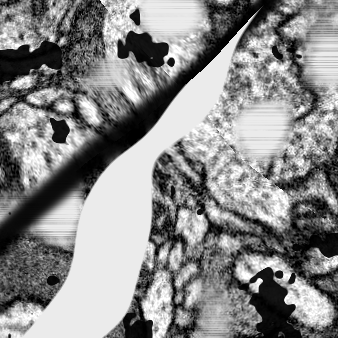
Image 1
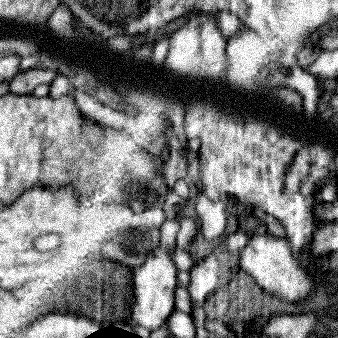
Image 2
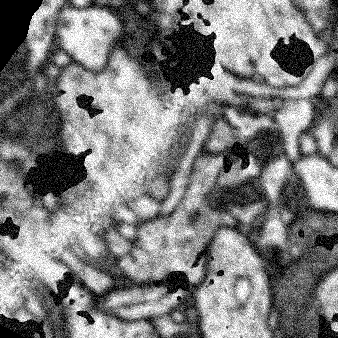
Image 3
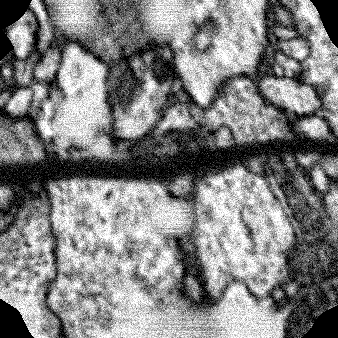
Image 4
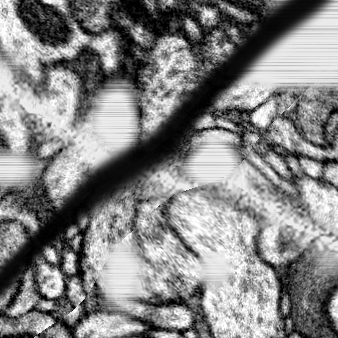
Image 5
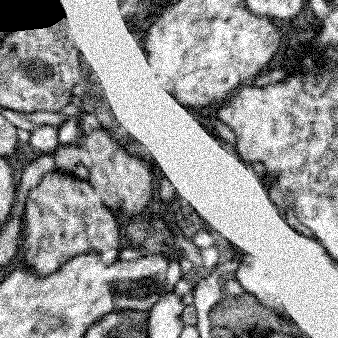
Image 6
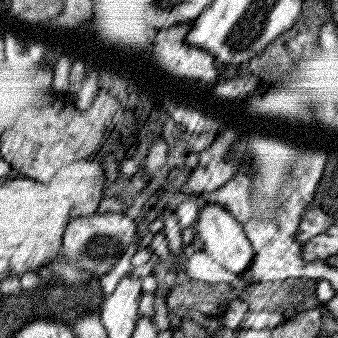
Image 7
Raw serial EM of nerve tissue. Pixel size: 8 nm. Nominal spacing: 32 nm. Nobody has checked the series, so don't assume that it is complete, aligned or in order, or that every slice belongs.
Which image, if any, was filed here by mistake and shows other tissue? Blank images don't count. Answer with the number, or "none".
none

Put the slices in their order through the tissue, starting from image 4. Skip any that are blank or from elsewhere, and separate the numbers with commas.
4, 3, 1, 2, 6, 5, 7

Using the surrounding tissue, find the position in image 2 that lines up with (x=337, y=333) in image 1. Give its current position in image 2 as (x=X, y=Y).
(x=316, y=308)

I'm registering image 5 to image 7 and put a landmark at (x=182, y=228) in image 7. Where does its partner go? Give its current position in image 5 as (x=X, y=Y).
(x=222, y=128)

